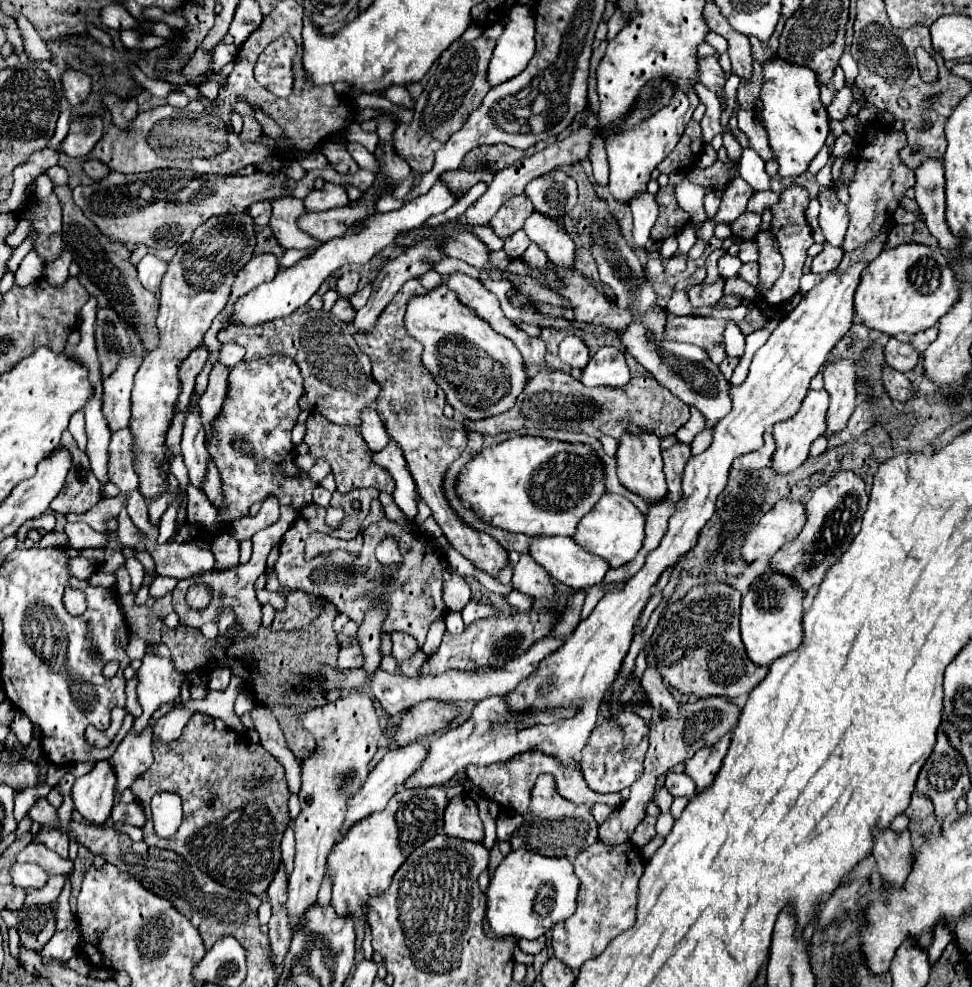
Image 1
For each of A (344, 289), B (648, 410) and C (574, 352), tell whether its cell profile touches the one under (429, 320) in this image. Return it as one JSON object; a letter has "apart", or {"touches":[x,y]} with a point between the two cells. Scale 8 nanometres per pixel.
{"A":"apart","B":{"touches":[504,411]},"C":"apart"}

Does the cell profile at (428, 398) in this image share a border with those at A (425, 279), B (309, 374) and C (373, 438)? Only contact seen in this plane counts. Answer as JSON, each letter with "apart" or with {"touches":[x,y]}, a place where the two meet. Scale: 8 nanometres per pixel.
{"A":{"touches":[422,284]},"B":{"touches":[370,366]},"C":{"touches":[383,422]}}

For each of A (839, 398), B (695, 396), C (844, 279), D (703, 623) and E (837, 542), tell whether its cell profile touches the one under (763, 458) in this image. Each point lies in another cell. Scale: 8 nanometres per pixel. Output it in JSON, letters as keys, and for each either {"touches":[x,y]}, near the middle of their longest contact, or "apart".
{"A":"apart","B":"apart","C":{"touches":[753,450]},"D":"apart","E":"apart"}

